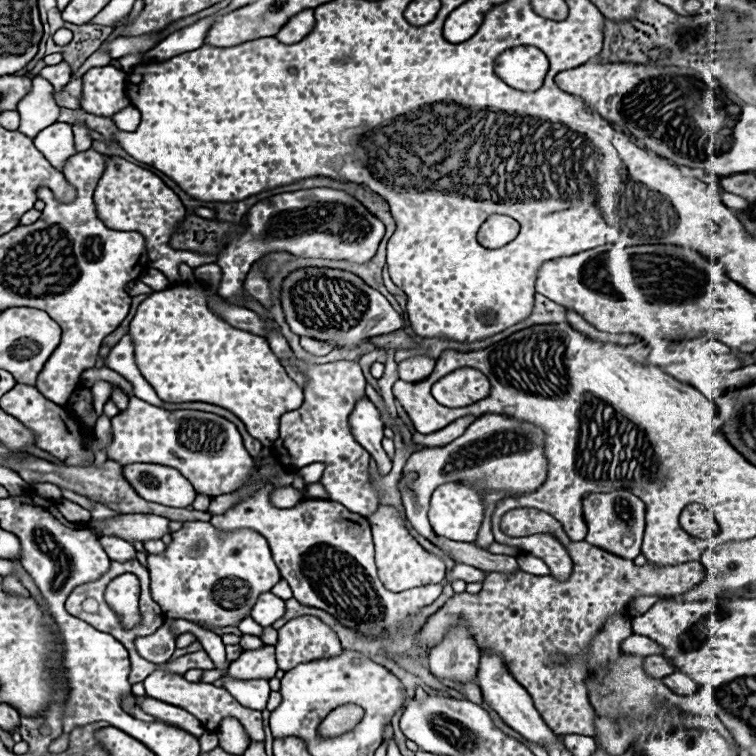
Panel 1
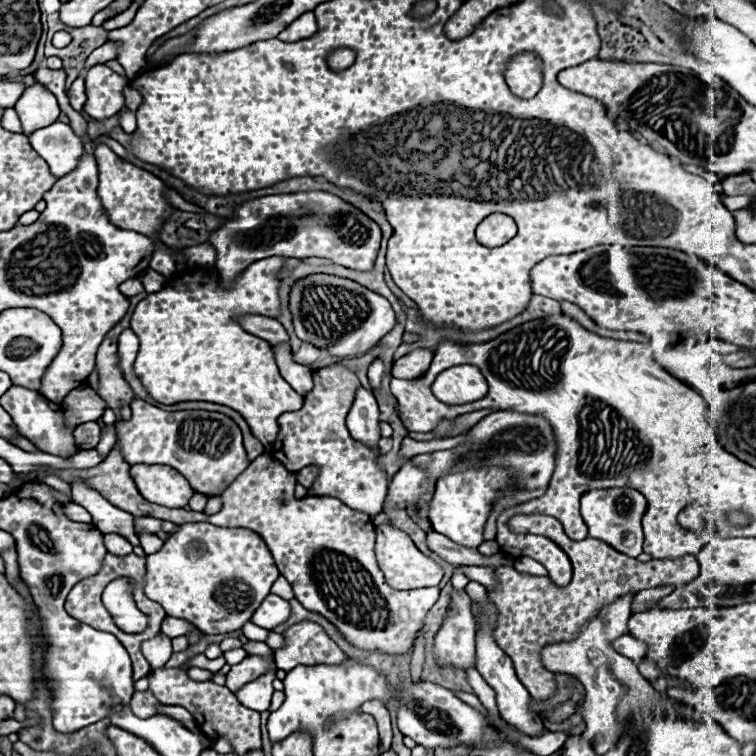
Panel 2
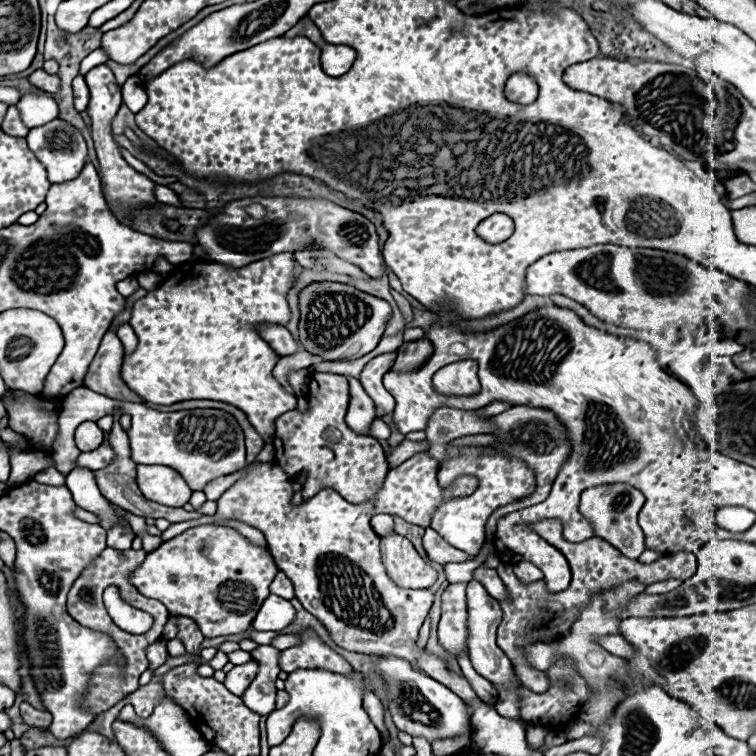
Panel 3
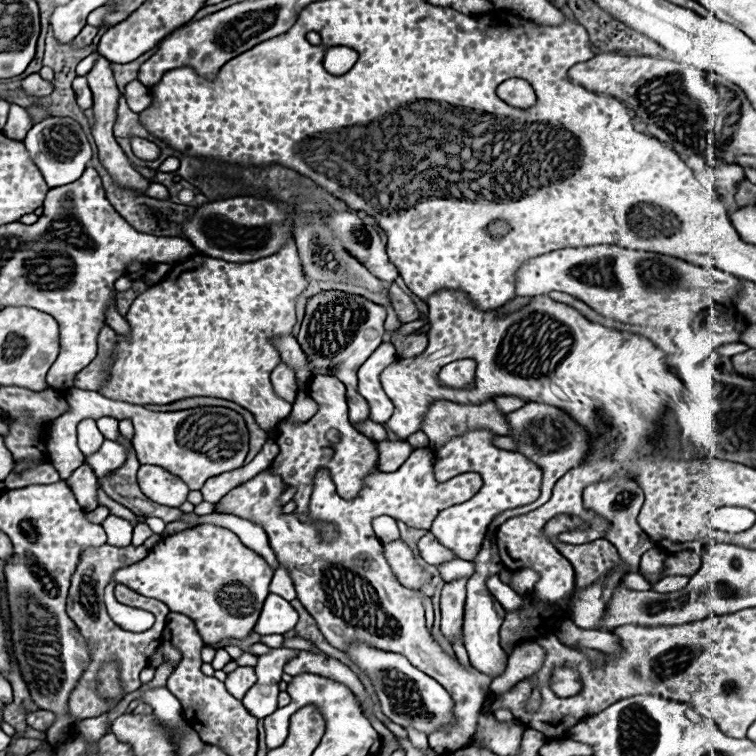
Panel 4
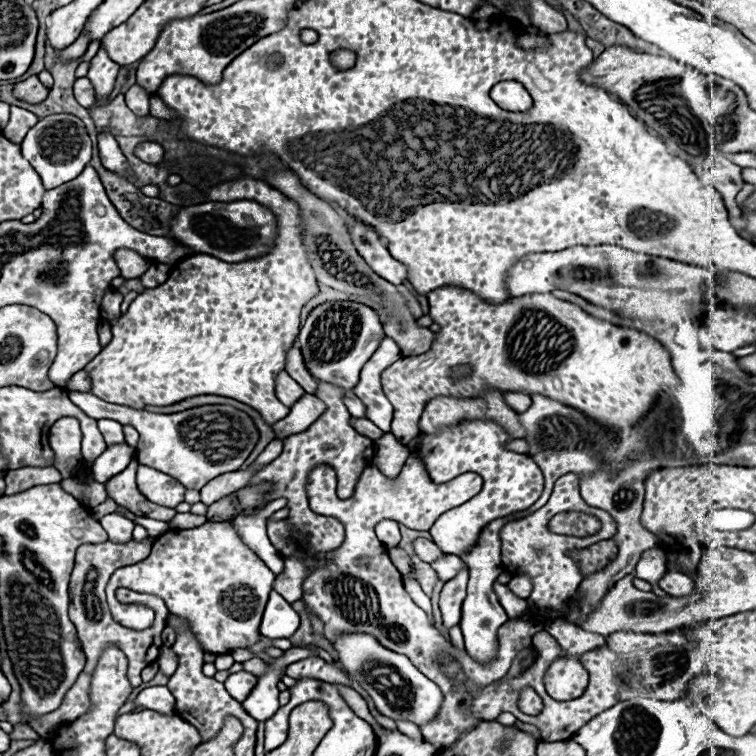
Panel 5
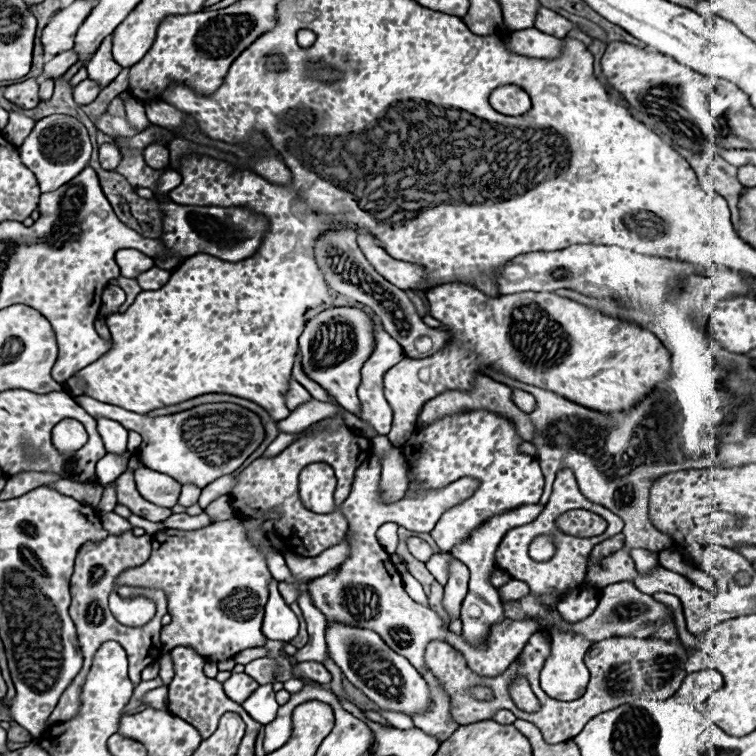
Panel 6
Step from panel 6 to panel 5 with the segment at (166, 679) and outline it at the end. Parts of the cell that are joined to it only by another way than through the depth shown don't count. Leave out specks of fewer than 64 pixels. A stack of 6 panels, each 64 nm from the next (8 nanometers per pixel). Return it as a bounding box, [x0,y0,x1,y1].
[158,648,178,678]

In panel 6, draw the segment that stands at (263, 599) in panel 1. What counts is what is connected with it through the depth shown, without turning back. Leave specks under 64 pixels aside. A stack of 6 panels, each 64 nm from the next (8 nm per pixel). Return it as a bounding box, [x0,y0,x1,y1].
[262,578,298,642]

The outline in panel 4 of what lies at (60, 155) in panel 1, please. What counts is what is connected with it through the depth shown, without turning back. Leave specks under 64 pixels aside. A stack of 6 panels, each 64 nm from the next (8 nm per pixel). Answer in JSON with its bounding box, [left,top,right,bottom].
[24,116,92,188]

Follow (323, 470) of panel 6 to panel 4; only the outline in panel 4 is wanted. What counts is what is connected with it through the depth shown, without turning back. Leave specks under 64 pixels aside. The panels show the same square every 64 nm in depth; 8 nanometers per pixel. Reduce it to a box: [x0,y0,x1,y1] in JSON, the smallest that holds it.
[222,448,492,754]

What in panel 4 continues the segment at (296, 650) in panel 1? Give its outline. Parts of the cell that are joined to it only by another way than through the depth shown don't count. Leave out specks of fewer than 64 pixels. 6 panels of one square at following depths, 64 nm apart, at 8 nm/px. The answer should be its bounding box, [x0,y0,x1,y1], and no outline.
[284,650,375,718]

